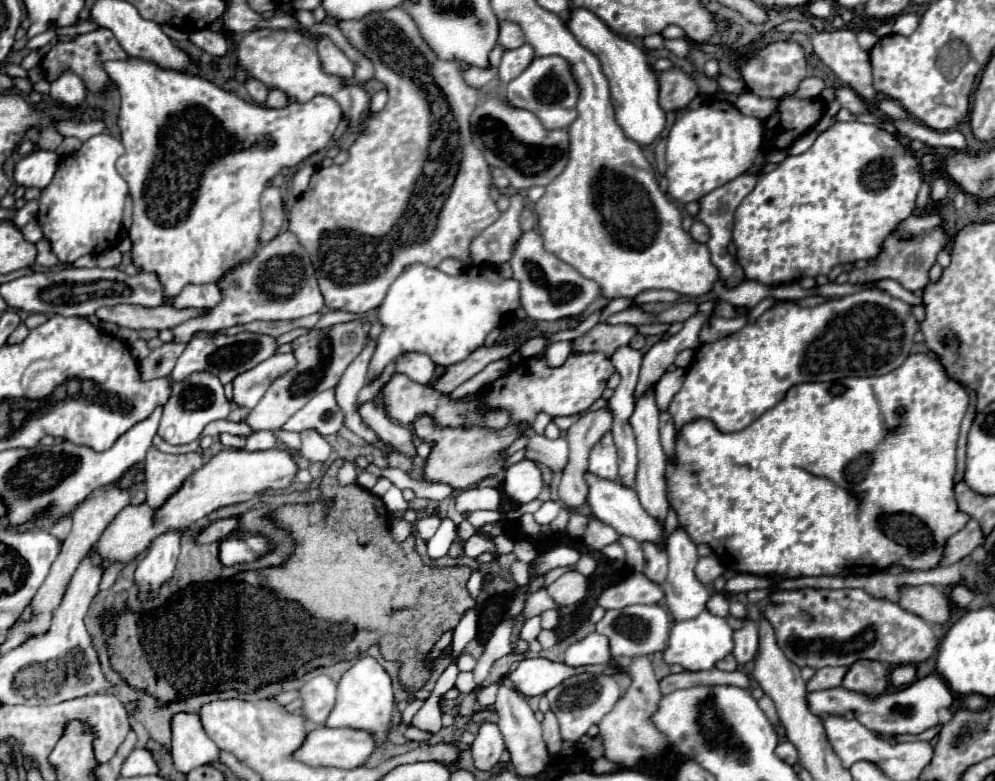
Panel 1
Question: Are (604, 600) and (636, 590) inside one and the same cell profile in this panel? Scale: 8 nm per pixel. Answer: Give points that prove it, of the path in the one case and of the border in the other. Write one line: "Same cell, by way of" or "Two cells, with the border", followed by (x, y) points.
Same cell, by way of (620, 602)

